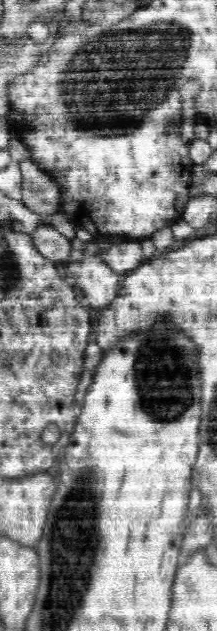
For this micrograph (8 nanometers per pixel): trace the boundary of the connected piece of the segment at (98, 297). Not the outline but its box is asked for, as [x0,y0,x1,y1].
[66,256,123,309]

